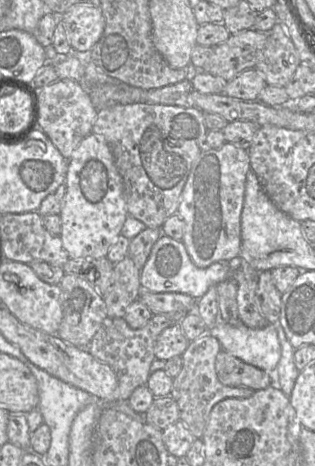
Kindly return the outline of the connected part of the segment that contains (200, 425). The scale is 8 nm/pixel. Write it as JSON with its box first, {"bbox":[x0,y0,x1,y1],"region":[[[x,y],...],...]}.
{"bbox":[170,332,254,439],"region":[[[208,332],[189,342],[181,355],[182,369],[173,379],[170,396],[178,405],[180,420],[195,439],[202,437],[209,414],[216,403],[226,398],[247,398],[254,392],[250,388],[232,387],[220,382],[215,370],[215,359],[220,350],[220,342]]]}

